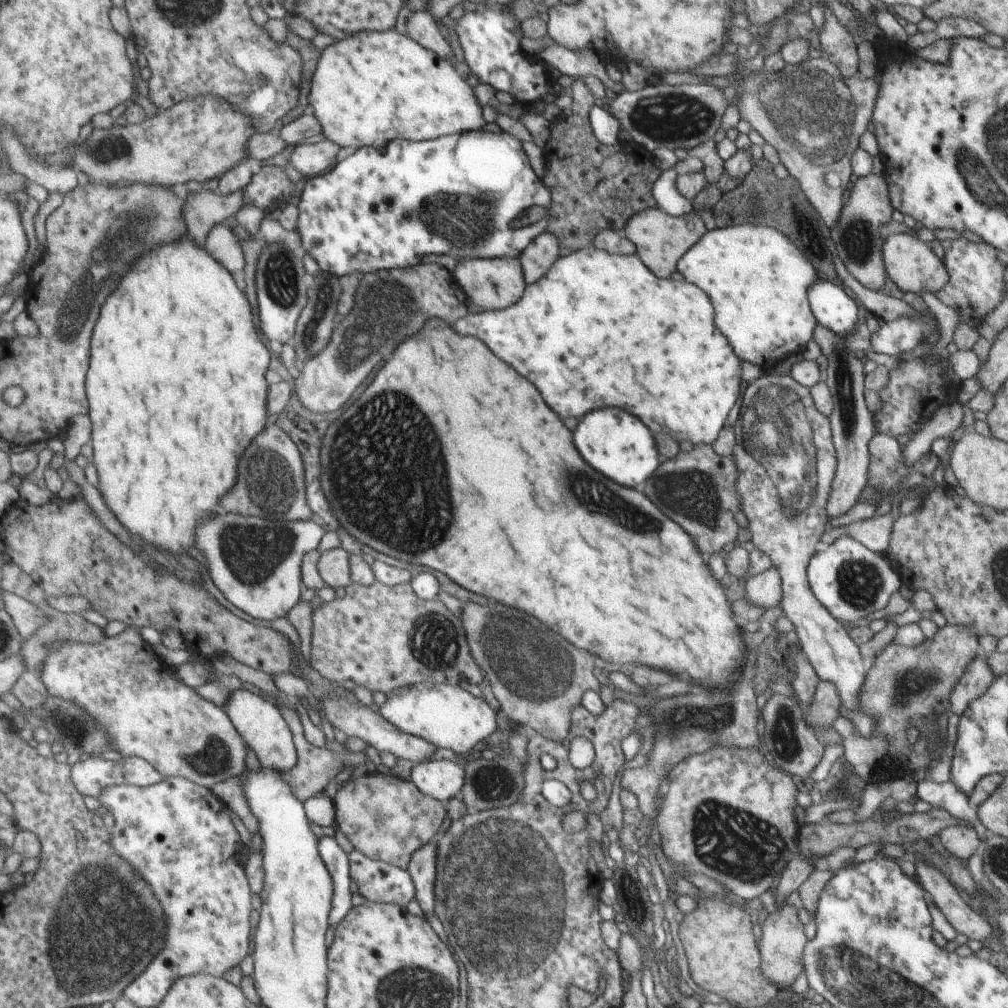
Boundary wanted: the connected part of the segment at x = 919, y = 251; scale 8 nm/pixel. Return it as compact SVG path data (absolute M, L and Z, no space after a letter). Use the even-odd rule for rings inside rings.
M889 234L881 246L884 272L901 292L911 292L920 296L922 292L937 294L945 288L947 282L947 268L939 260L928 244L917 239L914 234Z

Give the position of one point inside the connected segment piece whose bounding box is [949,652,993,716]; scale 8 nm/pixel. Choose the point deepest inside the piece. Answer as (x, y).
(976, 679)

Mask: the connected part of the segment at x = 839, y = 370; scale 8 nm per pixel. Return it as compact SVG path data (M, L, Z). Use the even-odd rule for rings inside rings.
M817 324L813 333L813 340L827 359L828 365L824 370L823 382L831 394L832 411L829 416L831 427L831 442L835 448L835 474L831 480L831 490L825 502L826 520L835 516L845 516L849 508L853 508L859 494L867 485L867 472L869 466L868 444L873 434L873 422L869 410L865 407L863 399L863 372L864 359L861 354L853 353L845 346L845 337L825 330Z

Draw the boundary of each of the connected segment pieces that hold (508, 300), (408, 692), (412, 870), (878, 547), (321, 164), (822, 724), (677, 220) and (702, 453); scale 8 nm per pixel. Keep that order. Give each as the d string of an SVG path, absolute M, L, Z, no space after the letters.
M467 258L455 264L452 275L468 294L469 302L484 310L509 308L523 296L527 285L519 258Z
M422 682L417 683L417 686L401 686L393 694L387 694L384 705L378 709L379 714L399 732L417 736L455 754L466 754L495 730L493 710L459 685Z
M434 840L425 842L421 848L417 848L411 854L405 868L413 883L415 900L417 900L423 915L433 912L436 850L437 846Z
M890 512L884 515L871 516L865 520L849 522L839 528L824 529L820 536L819 547L835 542L839 536L847 536L857 540L873 552L882 554L889 546L889 536L893 519Z
M321 137L296 146L290 155L290 163L299 171L302 179L305 176L319 176L337 166L339 150L343 150L341 144Z
M819 680L815 687L813 702L802 706L801 718L811 730L832 728L833 720L839 712L837 708L841 698L837 695L837 686L827 680Z
M657 206L641 210L624 226L622 233L636 248L636 254L649 271L657 278L670 279L681 257L706 233L705 226L697 213L692 210L687 214L673 217L665 214Z
M700 444L693 445L689 452L679 451L675 458L660 463L641 489L673 518L673 522L679 522L679 526L685 526L685 530L697 538L697 548L703 554L723 556L723 544L735 544L735 532L723 532L723 508L731 512L739 510L741 499L733 488L736 478L736 462L731 455L719 456L711 446Z

